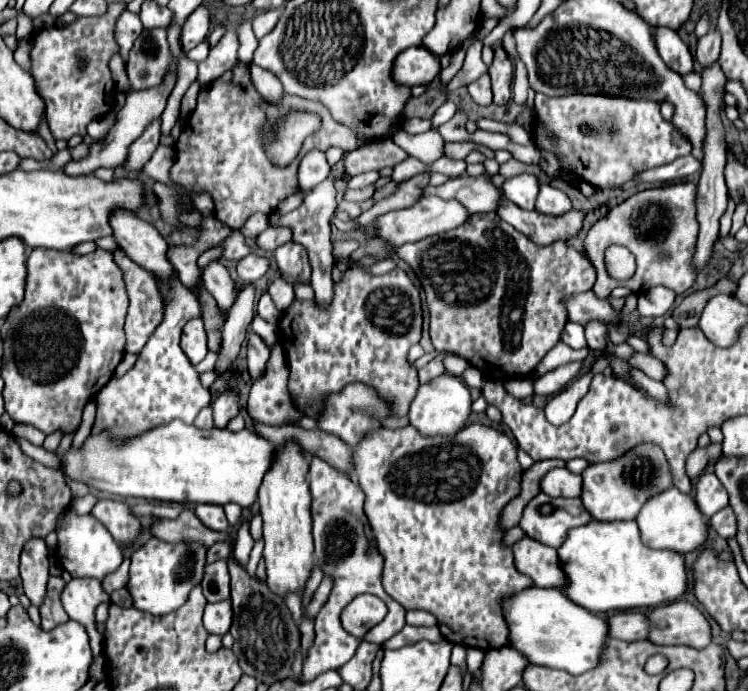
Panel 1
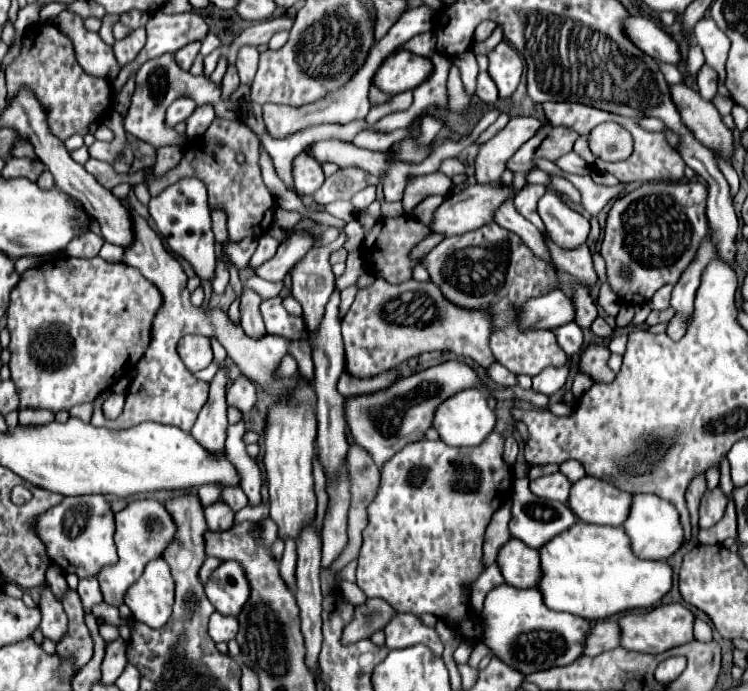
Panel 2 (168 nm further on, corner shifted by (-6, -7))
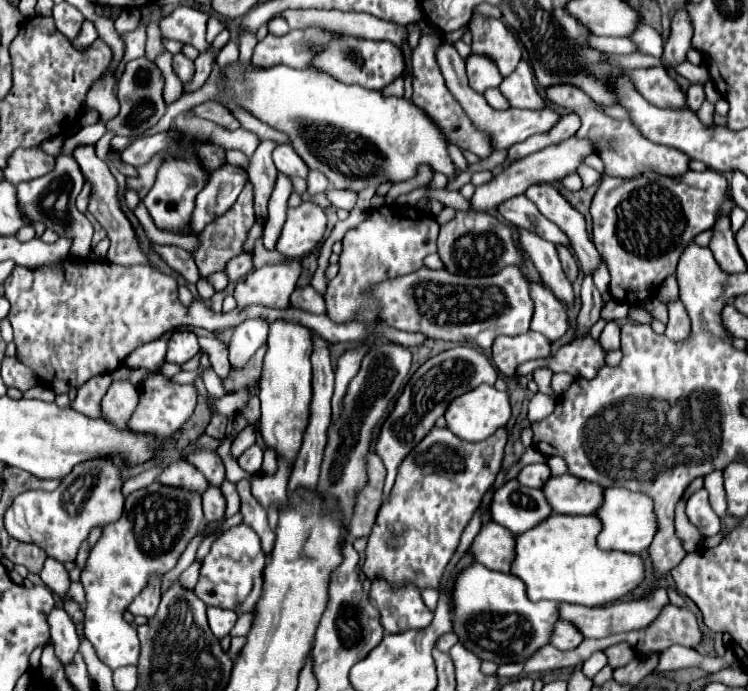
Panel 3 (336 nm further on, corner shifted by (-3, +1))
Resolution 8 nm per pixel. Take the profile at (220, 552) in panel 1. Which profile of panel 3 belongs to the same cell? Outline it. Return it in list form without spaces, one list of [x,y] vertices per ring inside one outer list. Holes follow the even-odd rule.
[[[194,561],[182,575],[180,575],[180,583],[184,583],[184,587],[188,587],[188,589],[194,589],[196,587],[196,581],[198,581],[198,577],[200,577],[200,565],[202,565],[202,561]]]

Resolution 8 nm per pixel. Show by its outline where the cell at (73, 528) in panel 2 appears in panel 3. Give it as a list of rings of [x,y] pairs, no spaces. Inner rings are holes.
[[[80,463],[80,467],[72,469],[72,473],[60,481],[56,491],[26,491],[18,495],[6,511],[6,529],[24,543],[36,543],[48,557],[60,563],[74,561],[80,545],[90,537],[94,527],[106,527],[120,519],[124,511],[120,487],[120,469],[112,467],[112,463]]]

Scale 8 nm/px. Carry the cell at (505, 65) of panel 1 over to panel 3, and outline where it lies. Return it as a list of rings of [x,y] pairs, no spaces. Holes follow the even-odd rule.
[[[474,17],[472,35],[472,51],[476,55],[490,57],[502,77],[508,77],[518,67],[522,59],[522,49],[518,47],[518,41],[510,33],[510,29],[500,19]]]

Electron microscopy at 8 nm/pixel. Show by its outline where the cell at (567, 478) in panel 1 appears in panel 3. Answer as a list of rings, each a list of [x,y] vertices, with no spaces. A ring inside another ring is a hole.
[[[536,463],[536,465],[526,465],[520,475],[518,475],[518,481],[526,487],[534,487],[534,489],[542,489],[544,483],[550,479],[552,471],[546,463]]]

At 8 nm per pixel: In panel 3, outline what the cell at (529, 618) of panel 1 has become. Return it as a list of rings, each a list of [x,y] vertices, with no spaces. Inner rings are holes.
[[[480,563],[464,569],[452,591],[454,601],[454,633],[480,659],[490,659],[496,665],[522,663],[538,649],[550,645],[552,631],[560,621],[560,603],[530,601],[526,585],[508,573],[492,571]]]

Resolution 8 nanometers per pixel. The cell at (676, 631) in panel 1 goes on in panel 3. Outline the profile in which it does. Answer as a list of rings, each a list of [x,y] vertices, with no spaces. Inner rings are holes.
[[[656,589],[648,597],[632,599],[632,601],[620,601],[620,603],[612,603],[612,605],[604,605],[604,607],[580,607],[580,605],[562,603],[560,605],[560,619],[568,619],[576,627],[580,627],[584,637],[602,639],[602,637],[608,637],[614,633],[630,633],[630,631],[642,631],[642,629],[650,627],[668,603],[670,601],[668,601],[666,589]]]

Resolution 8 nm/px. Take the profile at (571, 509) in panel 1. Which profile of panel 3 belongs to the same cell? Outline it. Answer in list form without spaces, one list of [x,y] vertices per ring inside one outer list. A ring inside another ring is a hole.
[[[510,479],[492,499],[492,519],[520,535],[552,515],[552,507],[546,501],[542,489],[532,489]]]

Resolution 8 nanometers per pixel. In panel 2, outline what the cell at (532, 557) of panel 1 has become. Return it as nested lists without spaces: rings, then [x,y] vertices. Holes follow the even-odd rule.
[[[509,539],[497,553],[497,565],[505,583],[513,587],[535,587],[539,575],[539,555],[519,539]]]

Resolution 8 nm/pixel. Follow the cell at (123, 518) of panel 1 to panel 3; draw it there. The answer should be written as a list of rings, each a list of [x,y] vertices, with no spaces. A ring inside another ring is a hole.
[[[154,481],[152,485],[130,493],[122,517],[102,531],[80,581],[86,591],[84,633],[94,645],[98,659],[110,669],[138,663],[140,641],[136,631],[122,619],[122,613],[128,609],[132,599],[140,595],[152,573],[164,575],[178,563],[190,539],[198,533],[200,521],[202,507],[196,495]]]

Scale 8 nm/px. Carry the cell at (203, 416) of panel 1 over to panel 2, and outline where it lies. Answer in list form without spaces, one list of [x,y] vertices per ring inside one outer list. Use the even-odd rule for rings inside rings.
[[[219,369],[211,381],[209,399],[203,405],[191,435],[197,443],[203,443],[207,451],[225,451],[225,431],[227,431],[227,401],[225,401],[225,385],[227,385],[229,369]]]

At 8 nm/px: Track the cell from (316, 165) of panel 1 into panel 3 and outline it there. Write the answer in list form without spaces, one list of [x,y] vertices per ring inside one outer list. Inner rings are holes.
[[[278,145],[272,153],[272,159],[274,159],[274,165],[278,171],[282,171],[284,175],[290,175],[290,177],[302,177],[306,179],[310,169],[308,165],[304,163],[304,159],[292,151],[290,145]]]

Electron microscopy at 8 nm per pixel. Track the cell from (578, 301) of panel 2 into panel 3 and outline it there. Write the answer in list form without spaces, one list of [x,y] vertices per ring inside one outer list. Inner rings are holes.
[[[558,245],[558,253],[560,253],[562,269],[564,269],[564,273],[568,275],[568,281],[574,283],[576,277],[578,277],[578,273],[580,273],[580,269],[578,269],[578,261],[574,259],[574,255],[572,255],[564,245]]]

